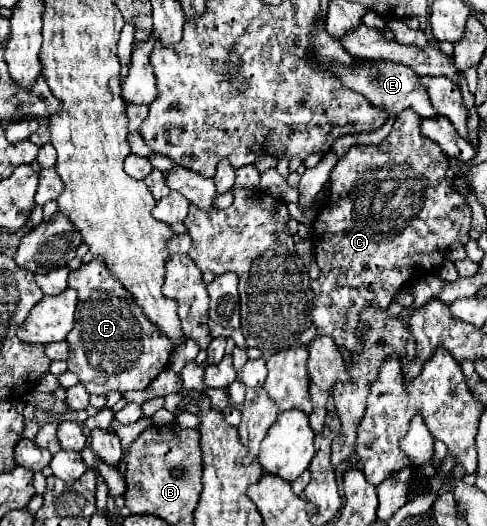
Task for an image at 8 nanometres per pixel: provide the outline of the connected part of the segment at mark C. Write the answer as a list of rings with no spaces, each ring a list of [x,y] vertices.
[[[411,109],[401,111],[393,131],[379,145],[351,147],[335,165],[331,173],[331,195],[313,223],[315,261],[321,275],[309,285],[315,295],[311,317],[317,325],[318,335],[331,335],[339,347],[343,345],[351,353],[359,347],[355,333],[359,313],[367,305],[375,305],[379,309],[389,307],[393,295],[403,287],[403,283],[429,275],[441,265],[445,251],[453,243],[461,241],[465,245],[469,241],[471,209],[467,207],[465,197],[445,183],[449,157],[441,147],[437,147],[437,143],[421,135],[419,123],[421,117]]]

